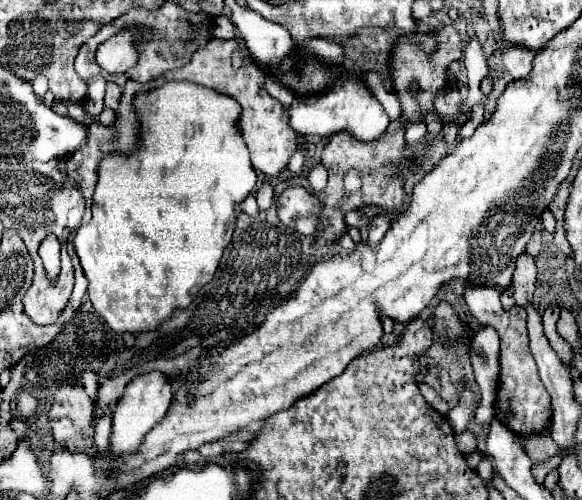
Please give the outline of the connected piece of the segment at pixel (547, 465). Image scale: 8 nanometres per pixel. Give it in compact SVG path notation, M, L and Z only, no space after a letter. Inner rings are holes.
M549 458L547 462L533 466L533 476L537 478L537 482L543 482L543 478L547 476L547 472L549 472L549 470L553 470L553 468L555 468L555 464L557 464L557 460L555 460L555 458Z

